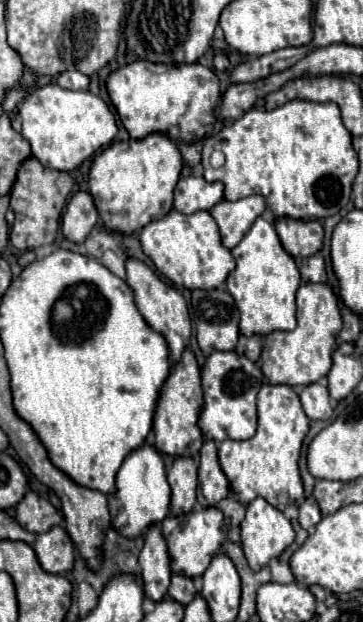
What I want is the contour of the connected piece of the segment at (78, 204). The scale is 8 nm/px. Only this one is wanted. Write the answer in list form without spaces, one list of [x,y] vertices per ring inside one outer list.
[[[79,191],[77,195],[73,195],[73,199],[69,201],[63,213],[61,231],[69,241],[83,243],[87,235],[91,233],[91,229],[97,225],[97,221],[99,221],[99,215],[97,215],[91,195]]]

